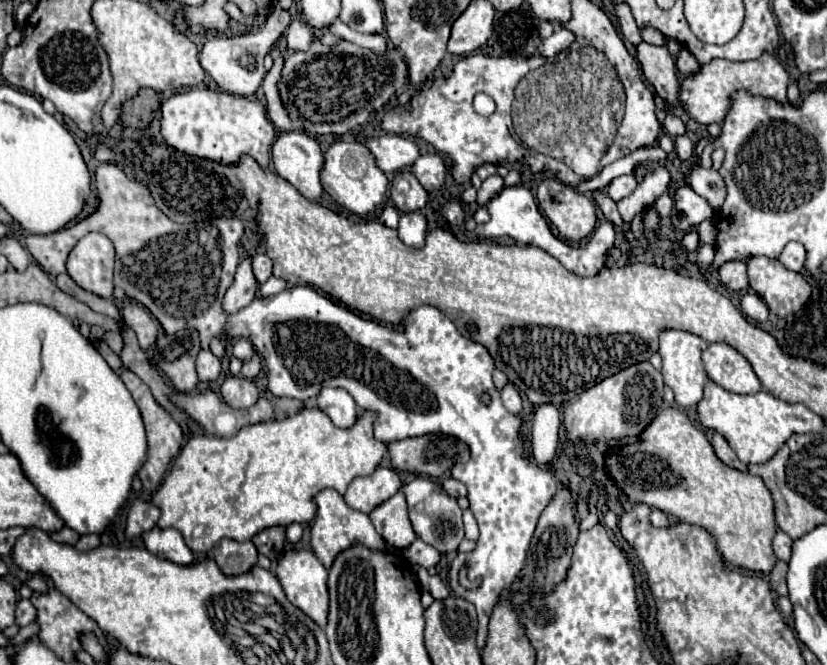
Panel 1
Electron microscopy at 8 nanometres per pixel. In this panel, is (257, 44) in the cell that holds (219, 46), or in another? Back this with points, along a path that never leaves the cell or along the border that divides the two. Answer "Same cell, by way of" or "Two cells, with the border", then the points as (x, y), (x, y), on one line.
Same cell, by way of (238, 42)

